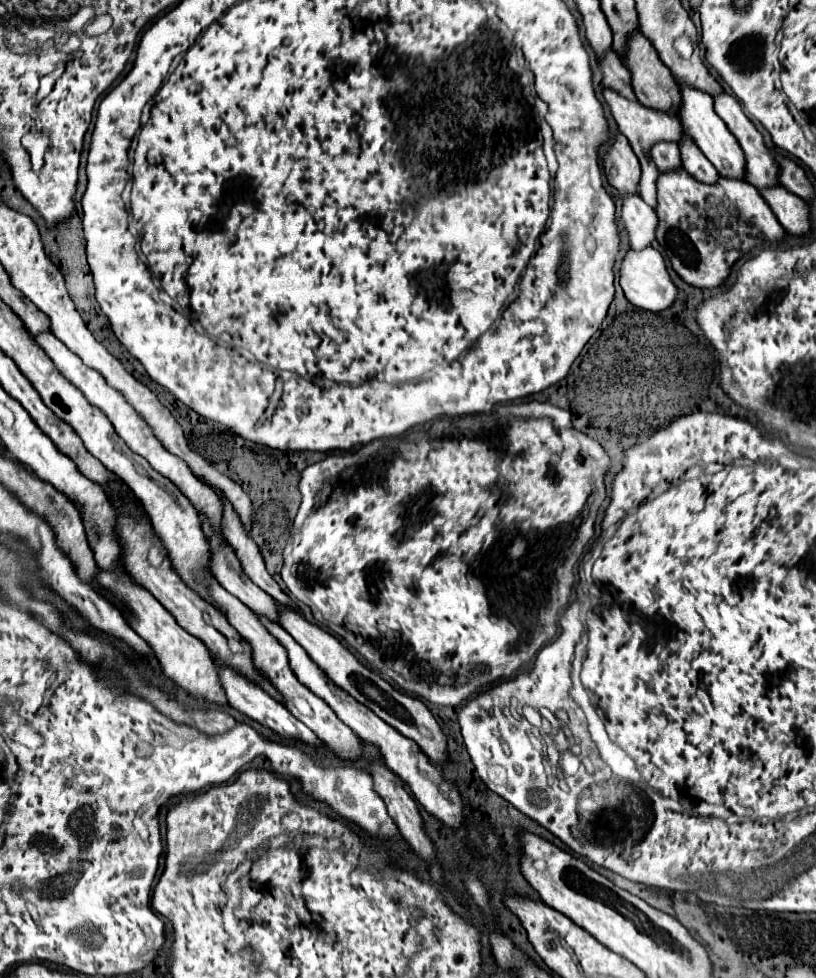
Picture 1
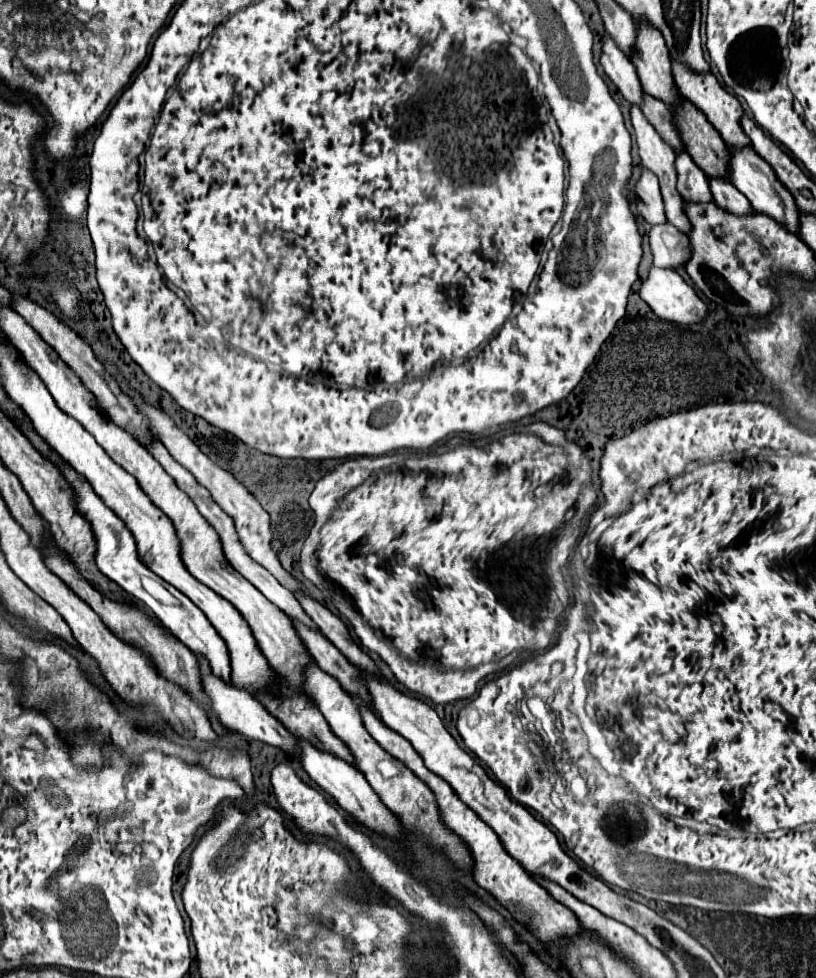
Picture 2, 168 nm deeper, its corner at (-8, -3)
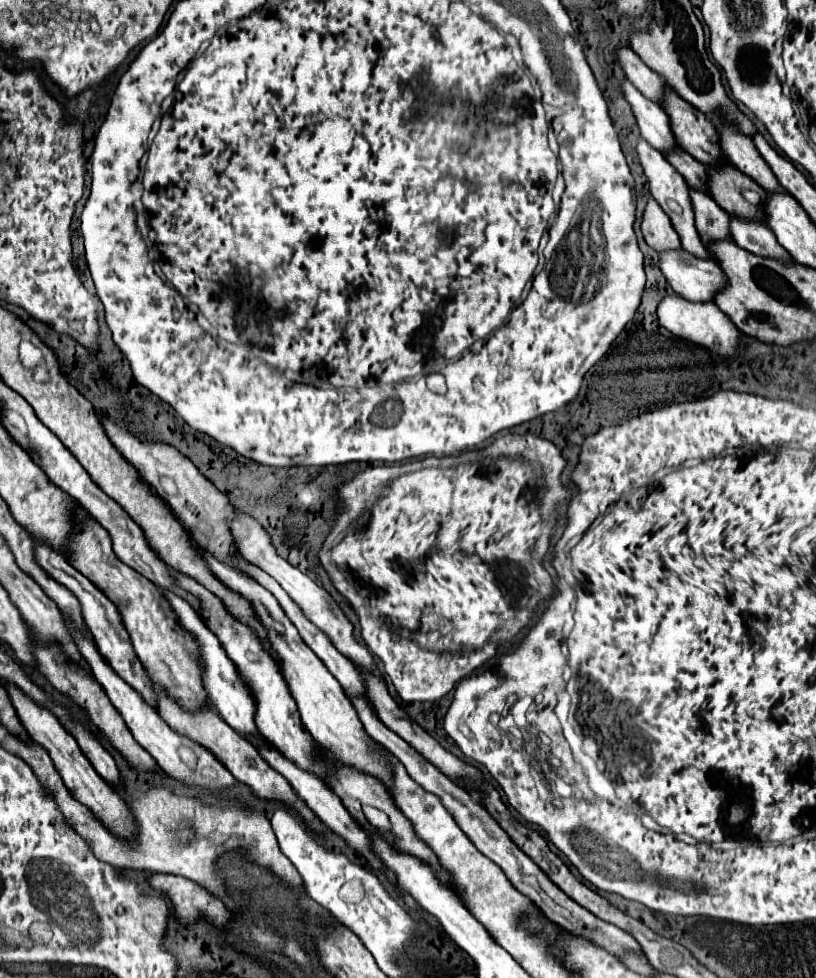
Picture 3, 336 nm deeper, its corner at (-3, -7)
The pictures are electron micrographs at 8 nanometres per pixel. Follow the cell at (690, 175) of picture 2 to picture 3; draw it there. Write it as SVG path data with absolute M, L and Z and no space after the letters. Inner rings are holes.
M690 187L690 199L692 199L696 227L702 241L708 243L714 239L728 239L730 237L728 213L724 213L706 191Z

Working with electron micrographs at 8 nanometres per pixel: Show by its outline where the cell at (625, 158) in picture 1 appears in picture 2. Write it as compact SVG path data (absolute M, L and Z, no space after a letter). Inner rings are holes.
M643 169L641 179L635 187L635 193L639 197L637 209L647 223L651 223L651 225L667 223L665 209L663 209L663 197L661 197L661 191L659 191L659 181L651 171Z

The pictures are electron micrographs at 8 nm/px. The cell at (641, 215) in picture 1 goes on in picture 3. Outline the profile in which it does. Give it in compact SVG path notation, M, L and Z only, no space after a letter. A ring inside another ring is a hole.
M684 249L660 251L658 267L674 293L692 301L712 301L712 293L726 283L712 259L698 259Z

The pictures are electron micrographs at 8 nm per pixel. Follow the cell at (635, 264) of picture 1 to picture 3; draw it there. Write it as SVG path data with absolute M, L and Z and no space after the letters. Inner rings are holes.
M664 295L664 299L658 301L656 313L658 313L660 325L666 327L668 331L672 331L676 337L704 345L704 347L716 351L718 355L726 355L726 357L732 357L732 353L736 351L740 331L722 311L718 311L718 307L712 301L692 303L688 299L682 299L680 295Z

